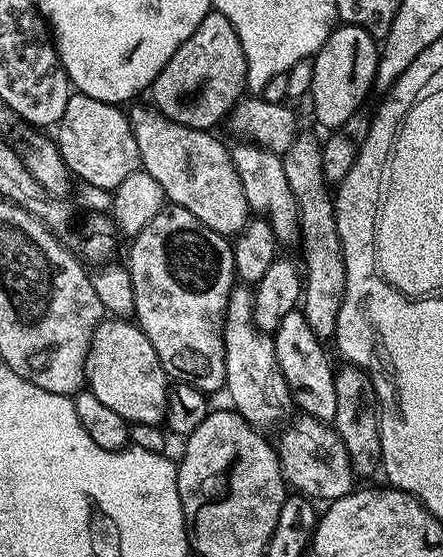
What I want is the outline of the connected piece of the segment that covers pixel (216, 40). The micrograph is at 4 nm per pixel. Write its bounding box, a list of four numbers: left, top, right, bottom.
[150,10,250,130]

